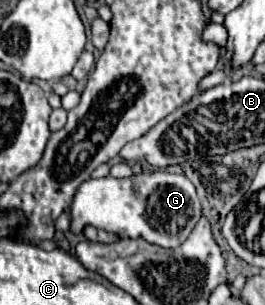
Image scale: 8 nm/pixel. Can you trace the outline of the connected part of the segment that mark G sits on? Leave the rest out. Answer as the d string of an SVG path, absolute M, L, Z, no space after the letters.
M152 171L134 175L130 179L102 177L84 181L74 195L70 215L70 231L74 233L82 233L86 225L94 225L96 229L104 229L118 237L142 237L148 243L176 249L194 231L198 217L202 217L202 207L188 177L168 171Z

